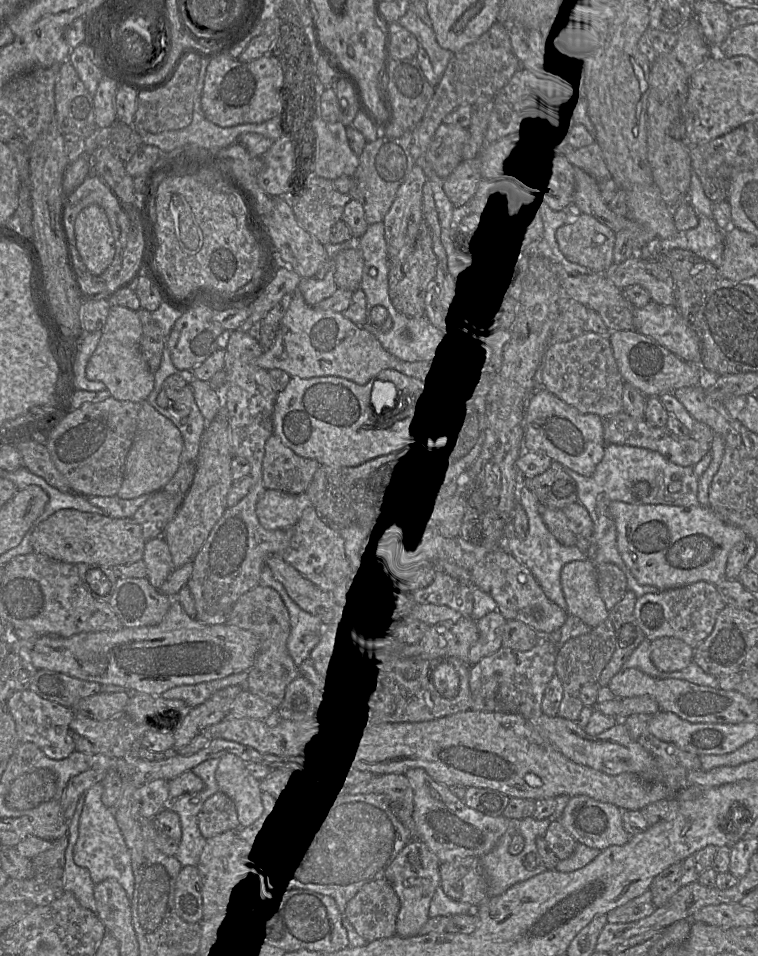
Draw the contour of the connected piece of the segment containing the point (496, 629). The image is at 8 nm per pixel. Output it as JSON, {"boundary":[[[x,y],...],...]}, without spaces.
{"boundary":[[[492,611],[476,621],[479,638],[468,654],[468,664],[474,665],[502,647],[504,628],[507,620],[498,611]]]}

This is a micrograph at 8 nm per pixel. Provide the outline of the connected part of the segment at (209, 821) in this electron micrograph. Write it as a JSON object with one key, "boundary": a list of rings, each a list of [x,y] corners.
{"boundary":[[[221,792],[208,798],[198,814],[198,827],[205,839],[226,831],[240,830],[234,802]]]}

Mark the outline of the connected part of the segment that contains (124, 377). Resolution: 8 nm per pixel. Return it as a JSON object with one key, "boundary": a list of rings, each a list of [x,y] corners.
{"boundary":[[[111,305],[101,331],[99,343],[87,362],[85,376],[88,380],[102,382],[116,400],[145,401],[154,388],[154,373],[150,371],[140,349],[142,325],[137,311]]]}

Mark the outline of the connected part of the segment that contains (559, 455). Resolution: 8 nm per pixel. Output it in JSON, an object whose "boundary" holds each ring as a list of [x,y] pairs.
{"boundary":[[[538,386],[527,395],[523,409],[523,447],[545,454],[583,476],[591,476],[604,455],[603,418],[592,413],[582,413],[575,407]]]}

